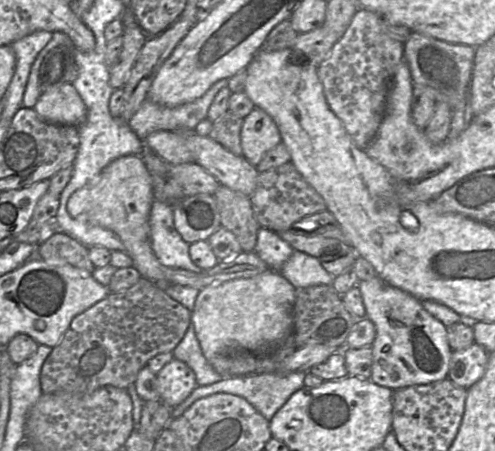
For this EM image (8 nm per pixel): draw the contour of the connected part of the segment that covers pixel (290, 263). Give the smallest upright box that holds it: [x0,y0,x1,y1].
[279,250,334,289]

